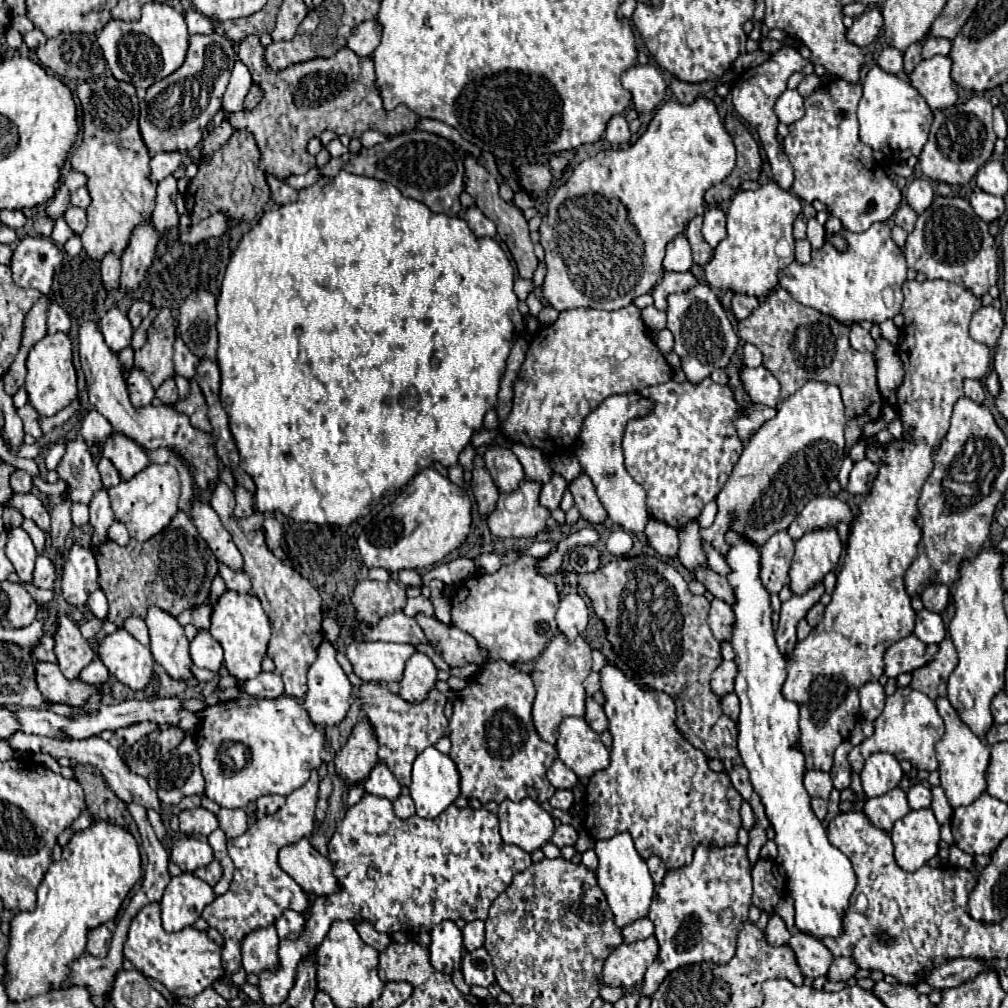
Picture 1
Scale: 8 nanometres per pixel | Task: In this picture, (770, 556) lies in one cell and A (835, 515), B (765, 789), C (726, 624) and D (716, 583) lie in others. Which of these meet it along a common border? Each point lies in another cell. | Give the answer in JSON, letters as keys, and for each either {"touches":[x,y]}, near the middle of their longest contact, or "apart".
{"A":{"touches":[790,535]},"B":{"touches":[759,573]},"C":"apart","D":"apart"}

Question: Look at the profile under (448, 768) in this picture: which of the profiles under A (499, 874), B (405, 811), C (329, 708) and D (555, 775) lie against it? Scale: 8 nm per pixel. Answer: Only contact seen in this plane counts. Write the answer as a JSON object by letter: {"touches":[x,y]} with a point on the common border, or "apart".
{"A":{"touches":[433,818]},"B":{"touches":[413,803]},"C":"apart","D":"apart"}

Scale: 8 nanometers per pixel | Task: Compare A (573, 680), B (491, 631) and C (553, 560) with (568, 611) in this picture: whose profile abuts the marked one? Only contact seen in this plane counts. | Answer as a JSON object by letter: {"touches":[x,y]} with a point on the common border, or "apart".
{"A":{"touches":[567,638]},"B":{"touches":[555,614]},"C":"apart"}

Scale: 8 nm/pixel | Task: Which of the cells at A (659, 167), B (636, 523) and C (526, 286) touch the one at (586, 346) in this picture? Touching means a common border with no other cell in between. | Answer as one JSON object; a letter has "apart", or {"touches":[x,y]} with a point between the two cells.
{"A":{"touches":[597,308]},"B":{"touches":[596,408]},"C":"apart"}

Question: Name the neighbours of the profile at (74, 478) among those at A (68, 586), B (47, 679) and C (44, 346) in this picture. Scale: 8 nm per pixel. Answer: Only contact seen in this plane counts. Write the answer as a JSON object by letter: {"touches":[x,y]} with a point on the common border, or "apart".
{"A":"apart","B":"apart","C":"apart"}

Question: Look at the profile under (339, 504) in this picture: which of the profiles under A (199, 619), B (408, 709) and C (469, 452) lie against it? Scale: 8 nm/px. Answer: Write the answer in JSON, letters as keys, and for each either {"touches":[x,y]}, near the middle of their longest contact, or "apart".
{"A":"apart","B":"apart","C":{"touches":[460,453]}}

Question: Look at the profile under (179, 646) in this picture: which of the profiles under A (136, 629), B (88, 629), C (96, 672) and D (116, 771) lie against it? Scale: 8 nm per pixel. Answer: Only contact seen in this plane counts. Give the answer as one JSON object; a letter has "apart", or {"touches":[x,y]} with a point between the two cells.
{"A":{"touches":[147,631]},"B":"apart","C":"apart","D":"apart"}

